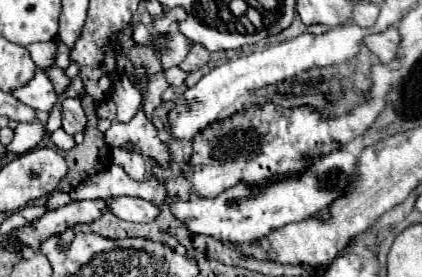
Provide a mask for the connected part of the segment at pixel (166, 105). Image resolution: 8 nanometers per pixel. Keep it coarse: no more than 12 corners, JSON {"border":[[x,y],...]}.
{"border":[[163,102],[155,108],[151,122],[161,130],[173,102]]}

